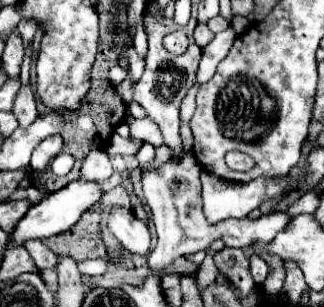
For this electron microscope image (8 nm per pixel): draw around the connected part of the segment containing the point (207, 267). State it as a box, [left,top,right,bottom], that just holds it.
[197,253,219,289]

